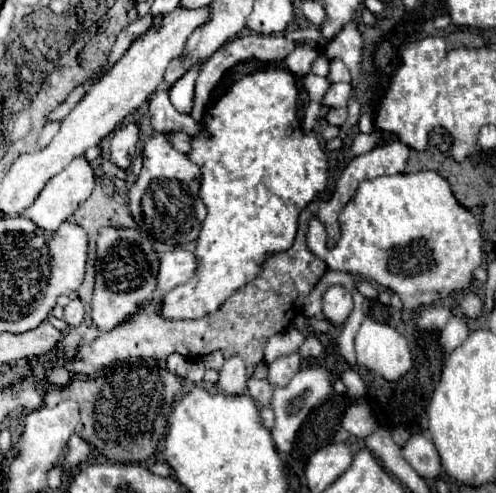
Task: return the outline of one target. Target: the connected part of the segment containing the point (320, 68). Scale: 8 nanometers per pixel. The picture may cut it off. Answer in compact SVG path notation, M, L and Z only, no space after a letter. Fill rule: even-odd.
M323 52L315 58L311 72L317 74L317 76L327 76L327 72L329 72L329 58L327 58Z

